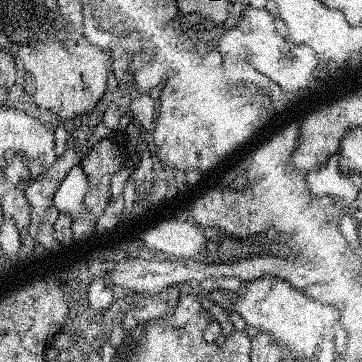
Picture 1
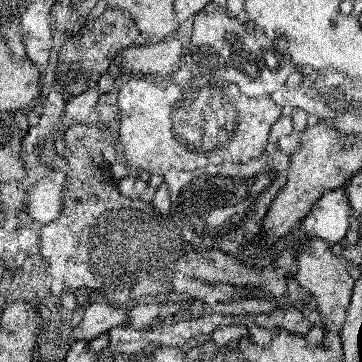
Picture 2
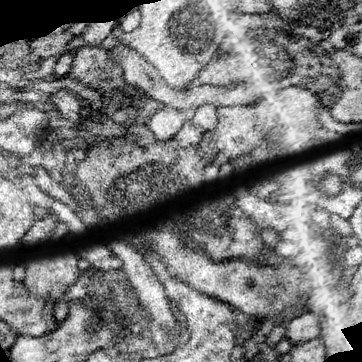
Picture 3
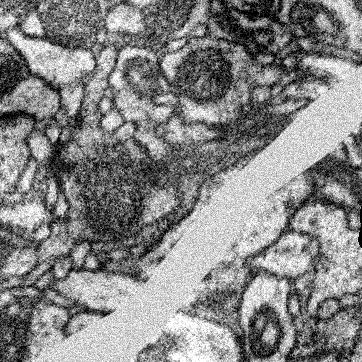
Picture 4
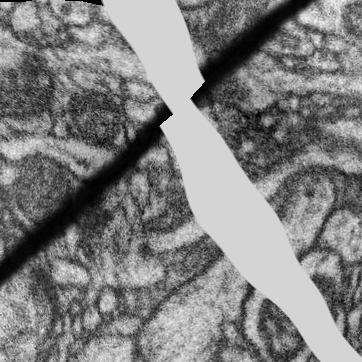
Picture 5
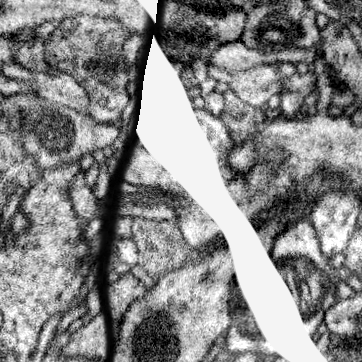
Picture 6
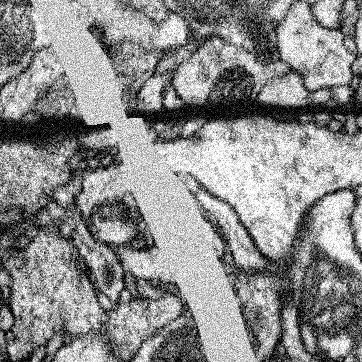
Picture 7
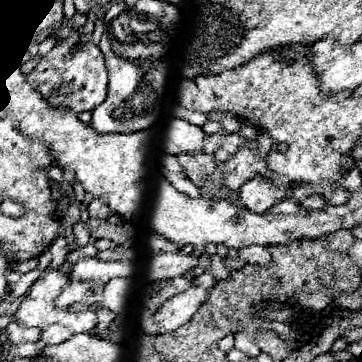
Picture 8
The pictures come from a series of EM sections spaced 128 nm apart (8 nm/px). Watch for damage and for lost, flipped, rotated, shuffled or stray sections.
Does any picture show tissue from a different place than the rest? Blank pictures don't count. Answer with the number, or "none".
none

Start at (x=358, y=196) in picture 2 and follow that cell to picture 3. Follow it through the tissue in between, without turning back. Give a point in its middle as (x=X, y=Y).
(x=308, y=356)

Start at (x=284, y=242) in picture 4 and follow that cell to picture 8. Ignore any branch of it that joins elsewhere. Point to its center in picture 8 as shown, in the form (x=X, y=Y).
(x=75, y=78)

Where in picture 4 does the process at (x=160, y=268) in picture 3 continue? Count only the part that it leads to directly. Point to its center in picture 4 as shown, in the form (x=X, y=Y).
(x=343, y=263)

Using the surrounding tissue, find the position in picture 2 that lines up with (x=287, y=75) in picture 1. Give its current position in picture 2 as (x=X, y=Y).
(x=245, y=74)

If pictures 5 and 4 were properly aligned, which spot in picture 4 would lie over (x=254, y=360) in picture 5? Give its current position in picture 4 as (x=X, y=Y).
(x=241, y=348)

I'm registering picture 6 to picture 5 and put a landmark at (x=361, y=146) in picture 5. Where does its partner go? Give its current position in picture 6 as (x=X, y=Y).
(x=352, y=146)

